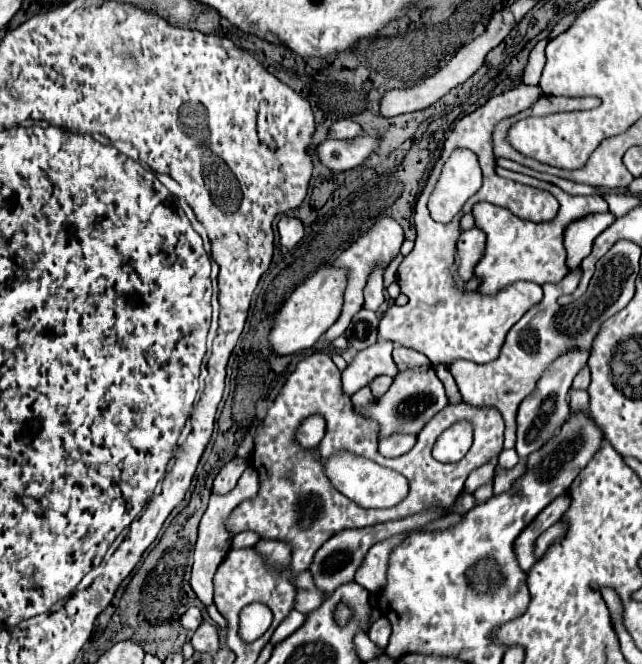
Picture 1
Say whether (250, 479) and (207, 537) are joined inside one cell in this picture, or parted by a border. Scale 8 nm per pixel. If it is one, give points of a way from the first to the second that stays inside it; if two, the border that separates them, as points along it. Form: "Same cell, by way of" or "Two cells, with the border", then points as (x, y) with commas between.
Same cell, by way of (227, 506)

